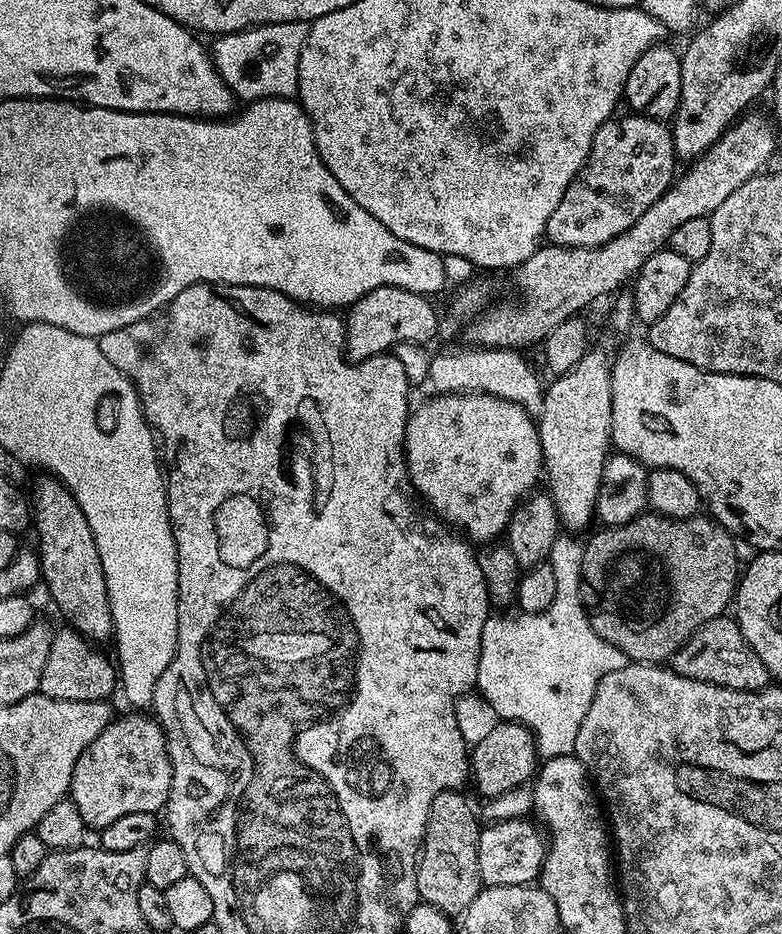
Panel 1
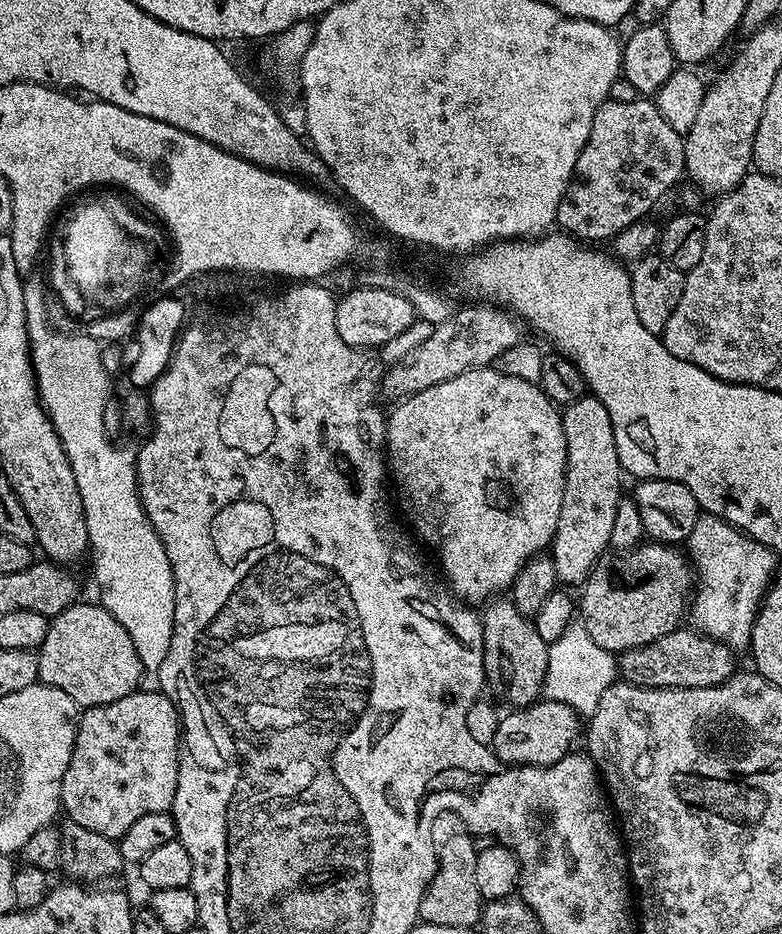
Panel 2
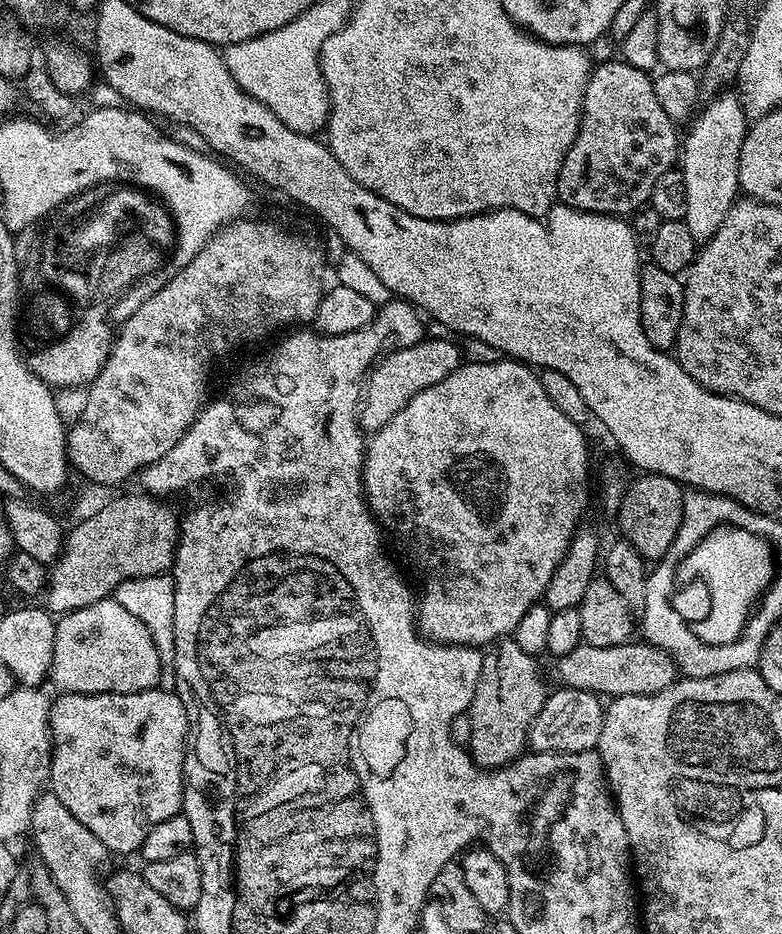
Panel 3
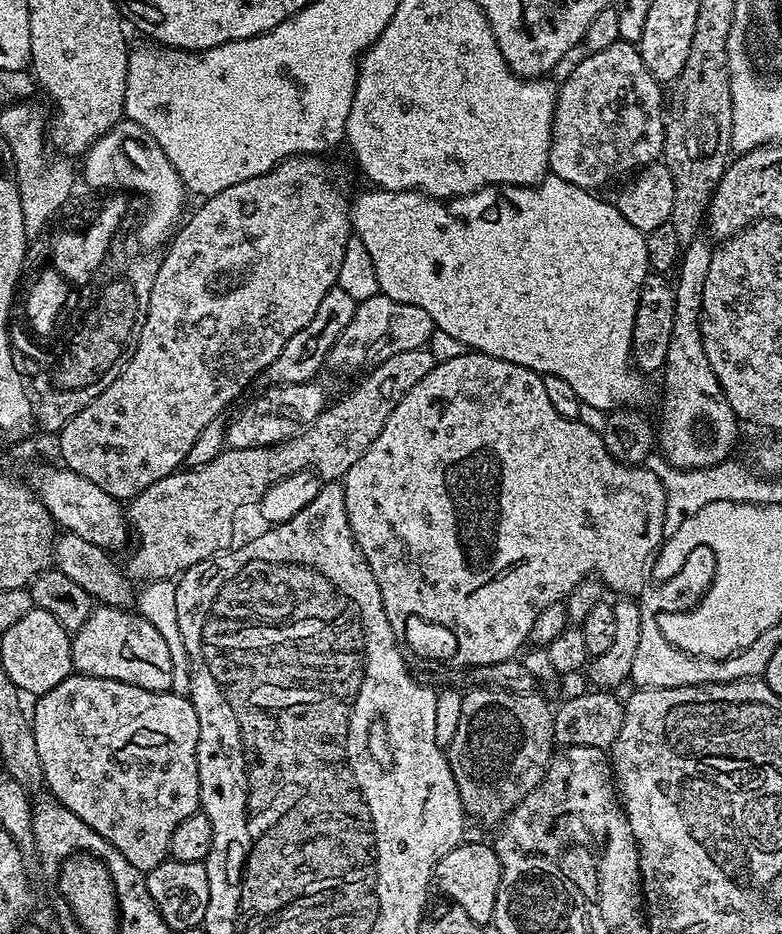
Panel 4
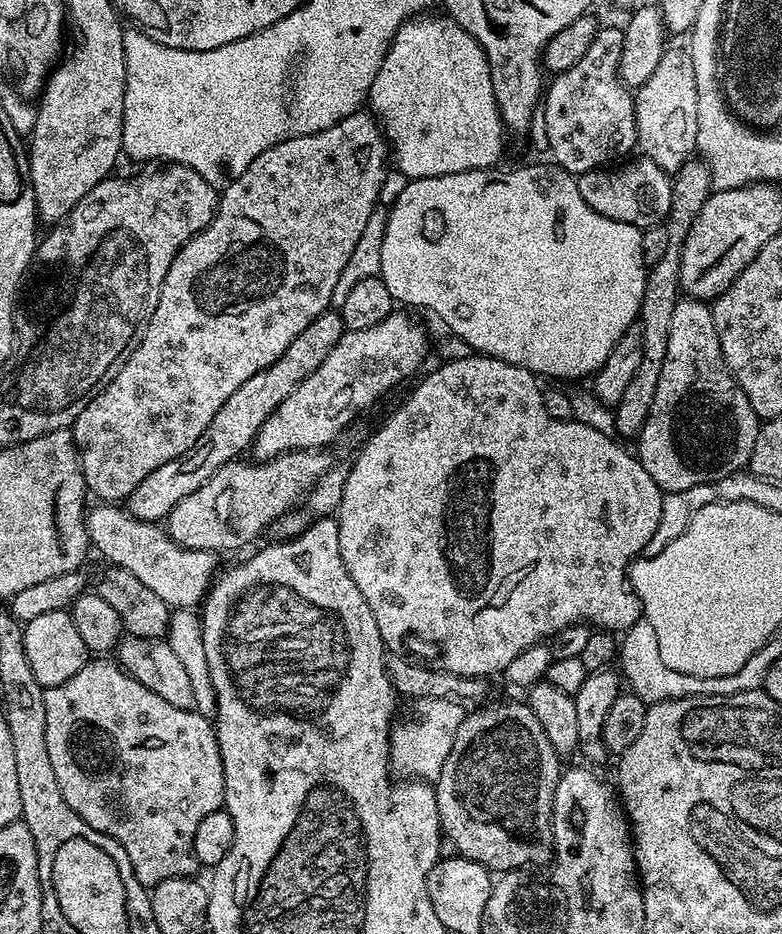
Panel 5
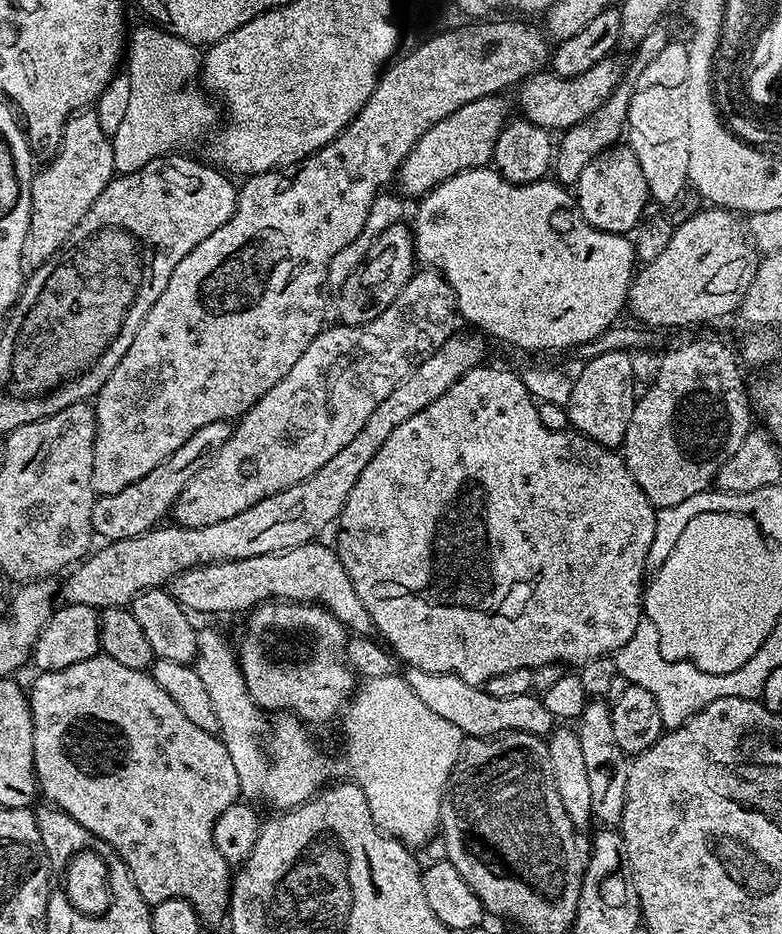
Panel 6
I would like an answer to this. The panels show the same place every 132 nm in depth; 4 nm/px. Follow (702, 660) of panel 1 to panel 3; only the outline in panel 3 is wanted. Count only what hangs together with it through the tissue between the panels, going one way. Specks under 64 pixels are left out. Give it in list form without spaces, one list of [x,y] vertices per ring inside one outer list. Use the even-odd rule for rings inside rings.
[[[581,642],[574,650],[570,650],[570,654],[555,657],[553,664],[556,665],[552,668],[553,674],[556,675],[557,681],[555,683],[566,688],[594,692],[601,698],[633,696],[634,694],[649,696],[655,692],[666,690],[671,684],[675,684],[678,679],[678,669],[671,658],[662,649],[654,647],[653,644],[647,642],[636,643],[629,642],[618,646],[590,646]]]

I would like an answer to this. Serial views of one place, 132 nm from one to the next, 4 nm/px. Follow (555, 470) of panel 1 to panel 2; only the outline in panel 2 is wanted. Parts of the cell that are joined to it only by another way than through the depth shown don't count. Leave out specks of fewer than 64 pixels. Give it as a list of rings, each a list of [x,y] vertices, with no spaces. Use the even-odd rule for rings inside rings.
[[[585,394],[579,396],[574,403],[567,405],[562,412],[564,418],[564,437],[566,438],[566,466],[564,467],[564,489],[562,490],[562,510],[558,510],[558,526],[556,533],[550,545],[550,555],[554,562],[554,570],[556,571],[557,581],[564,586],[572,586],[568,584],[583,585],[588,575],[592,573],[592,567],[597,560],[601,559],[609,551],[610,533],[614,527],[614,513],[618,511],[618,502],[622,495],[620,489],[620,476],[622,477],[622,469],[620,467],[620,459],[618,458],[618,450],[614,442],[614,426],[610,426],[610,414],[606,414],[606,406],[602,406],[602,402],[596,396]]]

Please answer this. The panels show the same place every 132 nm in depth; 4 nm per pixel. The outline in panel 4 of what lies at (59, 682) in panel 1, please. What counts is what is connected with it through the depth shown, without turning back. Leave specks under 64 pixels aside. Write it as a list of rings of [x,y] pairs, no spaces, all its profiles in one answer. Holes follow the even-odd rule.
[[[95,607],[90,618],[72,636],[71,658],[73,669],[81,675],[110,678],[151,692],[166,692],[172,687],[170,650],[162,634],[129,609]]]

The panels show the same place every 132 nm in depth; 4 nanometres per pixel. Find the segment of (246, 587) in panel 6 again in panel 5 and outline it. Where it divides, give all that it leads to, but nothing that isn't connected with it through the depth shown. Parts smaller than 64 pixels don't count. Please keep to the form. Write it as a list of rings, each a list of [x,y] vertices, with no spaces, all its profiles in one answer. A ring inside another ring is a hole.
[[[100,502],[95,505],[97,508],[87,513],[88,538],[93,549],[96,548],[109,561],[109,565],[117,568],[130,570],[134,578],[139,578],[162,602],[166,602],[169,609],[191,608],[203,605],[204,597],[208,595],[208,589],[212,587],[214,577],[217,575],[216,568],[217,553],[206,550],[190,550],[180,544],[175,544],[171,536],[159,523],[150,520],[139,520],[128,512],[127,507],[117,506],[112,502]]]

